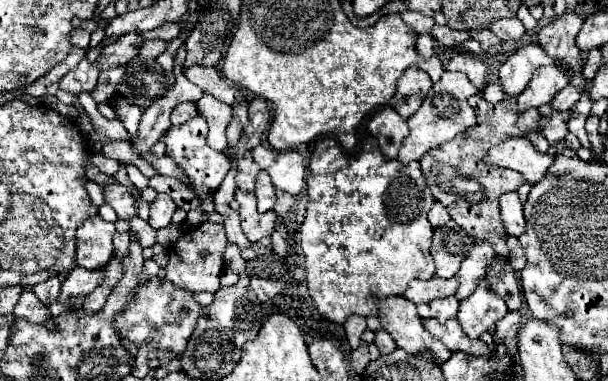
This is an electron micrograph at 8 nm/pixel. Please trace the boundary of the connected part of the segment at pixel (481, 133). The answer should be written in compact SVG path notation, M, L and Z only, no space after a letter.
M479 93L469 99L469 105L477 113L477 125L455 137L453 141L425 153L421 159L421 171L435 201L439 201L449 211L451 219L461 225L475 243L489 241L497 257L509 257L509 249L505 245L507 233L499 215L499 195L505 191L517 191L523 183L523 177L521 173L515 173L511 169L493 169L493 165L485 165L485 153L489 151L489 147L499 145L505 139L521 137L525 133L519 127L515 101L505 99L501 103L489 103Z

